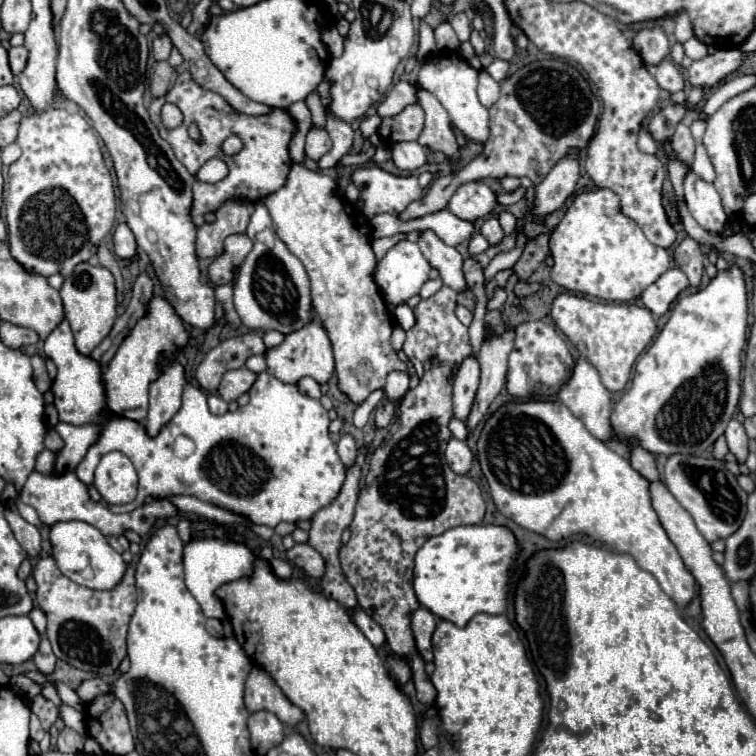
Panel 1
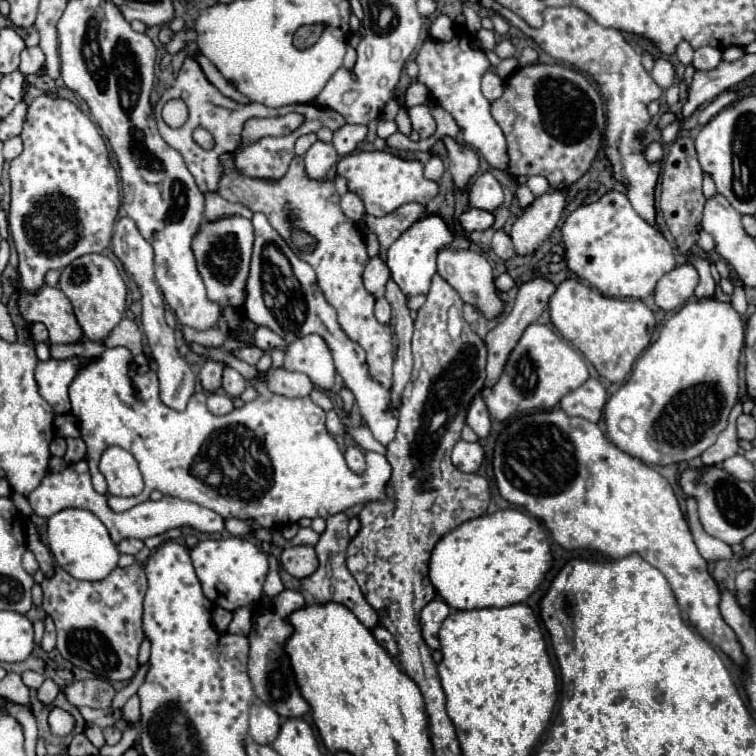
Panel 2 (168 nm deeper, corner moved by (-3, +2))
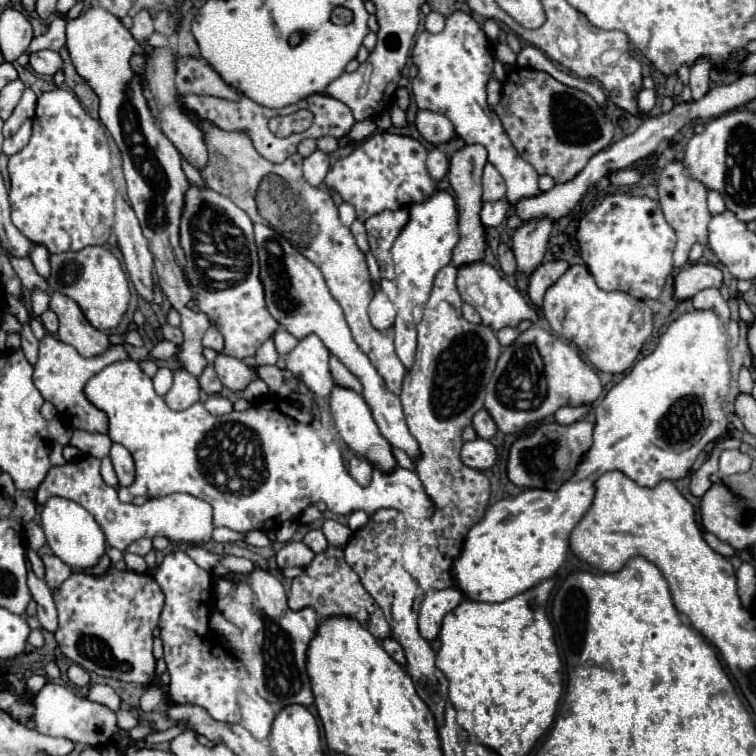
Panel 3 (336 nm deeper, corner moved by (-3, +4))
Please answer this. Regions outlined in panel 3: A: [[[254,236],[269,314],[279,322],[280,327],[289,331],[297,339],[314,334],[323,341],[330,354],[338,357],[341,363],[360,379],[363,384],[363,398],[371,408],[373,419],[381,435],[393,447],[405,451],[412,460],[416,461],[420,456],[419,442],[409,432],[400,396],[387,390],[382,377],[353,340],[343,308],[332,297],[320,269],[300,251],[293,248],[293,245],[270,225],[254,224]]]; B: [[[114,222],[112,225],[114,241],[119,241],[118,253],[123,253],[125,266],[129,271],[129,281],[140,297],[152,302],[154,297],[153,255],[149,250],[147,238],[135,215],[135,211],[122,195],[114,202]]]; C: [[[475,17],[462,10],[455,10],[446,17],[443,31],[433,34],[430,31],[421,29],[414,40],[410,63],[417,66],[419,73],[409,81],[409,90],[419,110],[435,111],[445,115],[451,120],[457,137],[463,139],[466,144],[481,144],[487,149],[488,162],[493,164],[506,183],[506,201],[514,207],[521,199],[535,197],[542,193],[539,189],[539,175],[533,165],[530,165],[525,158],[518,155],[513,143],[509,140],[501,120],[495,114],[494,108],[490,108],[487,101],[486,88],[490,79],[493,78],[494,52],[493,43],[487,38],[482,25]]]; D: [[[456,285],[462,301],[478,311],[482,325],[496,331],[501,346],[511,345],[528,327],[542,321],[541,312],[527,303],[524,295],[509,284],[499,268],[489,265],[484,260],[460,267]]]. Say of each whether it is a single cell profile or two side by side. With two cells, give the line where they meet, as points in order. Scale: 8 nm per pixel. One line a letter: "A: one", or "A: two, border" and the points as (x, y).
A: one
B: one
C: one
D: two, border (531, 324), (527, 320), (523, 320), (517, 326), (505, 326), (496, 332)

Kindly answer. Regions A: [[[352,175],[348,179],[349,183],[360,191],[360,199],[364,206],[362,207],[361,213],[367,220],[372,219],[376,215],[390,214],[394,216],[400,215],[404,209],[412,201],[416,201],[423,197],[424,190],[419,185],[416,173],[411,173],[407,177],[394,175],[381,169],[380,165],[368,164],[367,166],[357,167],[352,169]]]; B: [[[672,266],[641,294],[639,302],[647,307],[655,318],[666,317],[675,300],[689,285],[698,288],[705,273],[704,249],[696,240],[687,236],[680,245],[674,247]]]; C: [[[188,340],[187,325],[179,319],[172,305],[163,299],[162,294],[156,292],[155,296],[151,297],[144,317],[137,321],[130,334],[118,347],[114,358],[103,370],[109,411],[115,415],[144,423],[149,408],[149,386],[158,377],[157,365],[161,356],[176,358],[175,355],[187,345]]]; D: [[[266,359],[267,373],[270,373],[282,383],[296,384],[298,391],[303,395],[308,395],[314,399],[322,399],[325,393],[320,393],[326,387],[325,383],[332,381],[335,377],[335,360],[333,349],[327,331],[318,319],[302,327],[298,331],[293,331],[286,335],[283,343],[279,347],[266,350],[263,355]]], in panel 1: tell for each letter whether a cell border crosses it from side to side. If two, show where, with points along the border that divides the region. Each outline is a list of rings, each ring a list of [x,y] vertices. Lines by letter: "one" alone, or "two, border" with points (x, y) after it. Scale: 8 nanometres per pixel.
A: one
B: two, border (672, 265), (677, 266), (686, 275), (690, 284)
C: one
D: two, border (294, 383), (306, 375), (311, 376), (322, 388)

